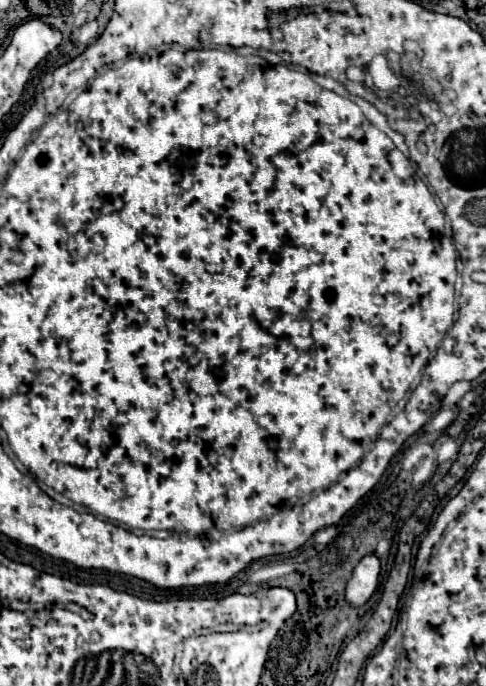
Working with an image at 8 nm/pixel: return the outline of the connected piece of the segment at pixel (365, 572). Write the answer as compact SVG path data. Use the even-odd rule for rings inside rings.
M369 553L359 561L359 565L353 569L345 591L345 597L351 605L363 605L373 595L379 583L379 571L381 563L375 553Z

